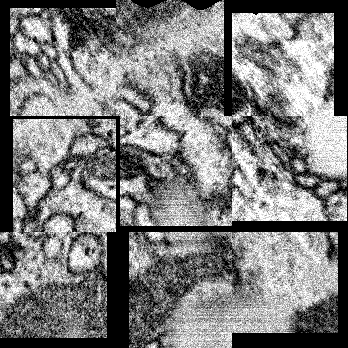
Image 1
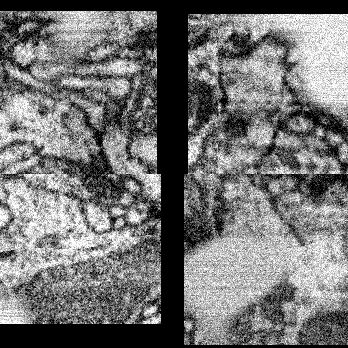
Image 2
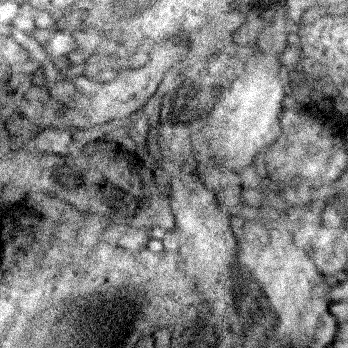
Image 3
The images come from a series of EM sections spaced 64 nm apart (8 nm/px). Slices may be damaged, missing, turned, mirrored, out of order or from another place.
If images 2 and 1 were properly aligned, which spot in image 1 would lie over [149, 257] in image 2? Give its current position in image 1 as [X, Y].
[158, 292]

